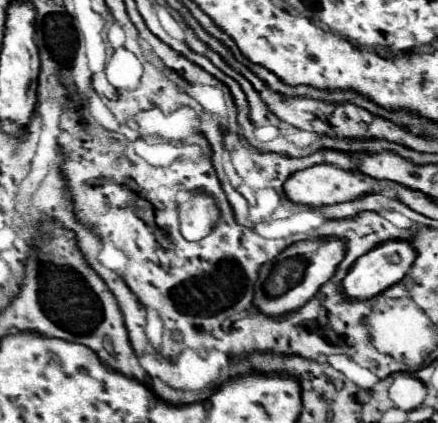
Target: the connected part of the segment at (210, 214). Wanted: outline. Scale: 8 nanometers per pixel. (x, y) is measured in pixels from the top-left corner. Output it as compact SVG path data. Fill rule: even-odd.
M193 191L185 201L179 203L181 233L187 241L203 239L211 233L215 219L221 217L217 201L205 191Z

